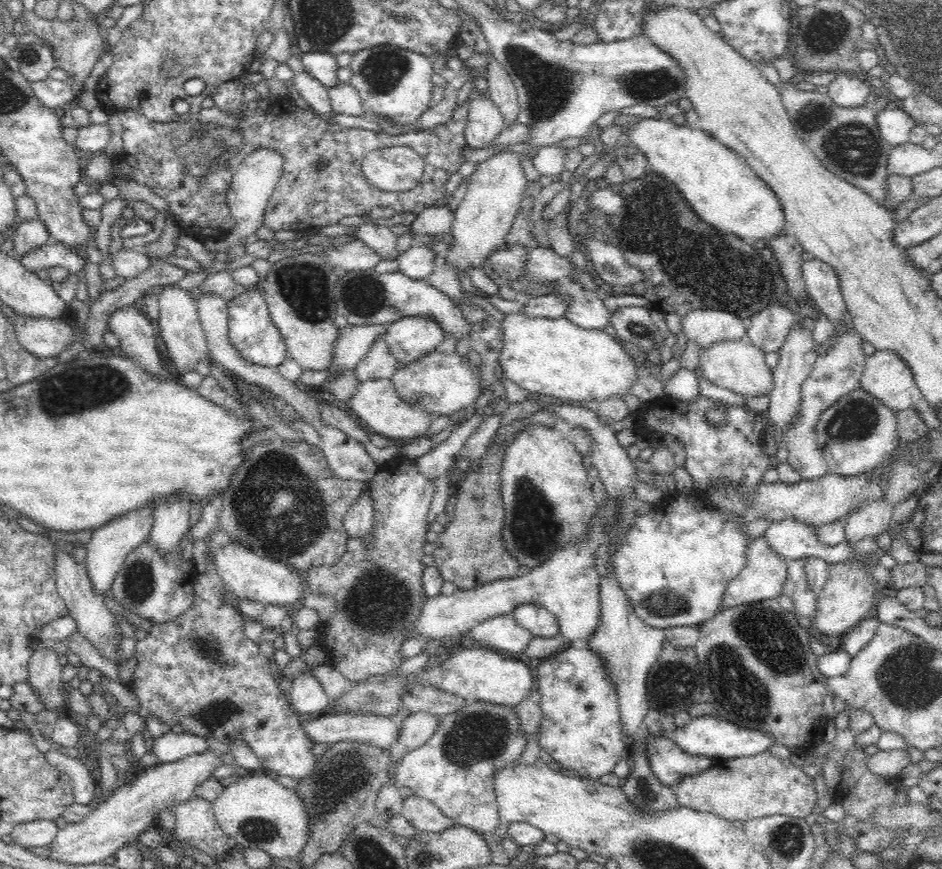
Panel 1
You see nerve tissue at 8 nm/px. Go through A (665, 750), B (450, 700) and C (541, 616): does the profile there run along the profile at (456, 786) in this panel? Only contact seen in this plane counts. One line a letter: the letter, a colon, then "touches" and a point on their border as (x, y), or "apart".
A: apart
B: touches (453, 713)
C: apart

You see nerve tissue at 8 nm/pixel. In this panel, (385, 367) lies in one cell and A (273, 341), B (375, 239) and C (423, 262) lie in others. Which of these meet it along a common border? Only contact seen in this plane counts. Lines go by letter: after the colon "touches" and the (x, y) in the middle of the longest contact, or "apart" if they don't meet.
A: apart
B: apart
C: apart

